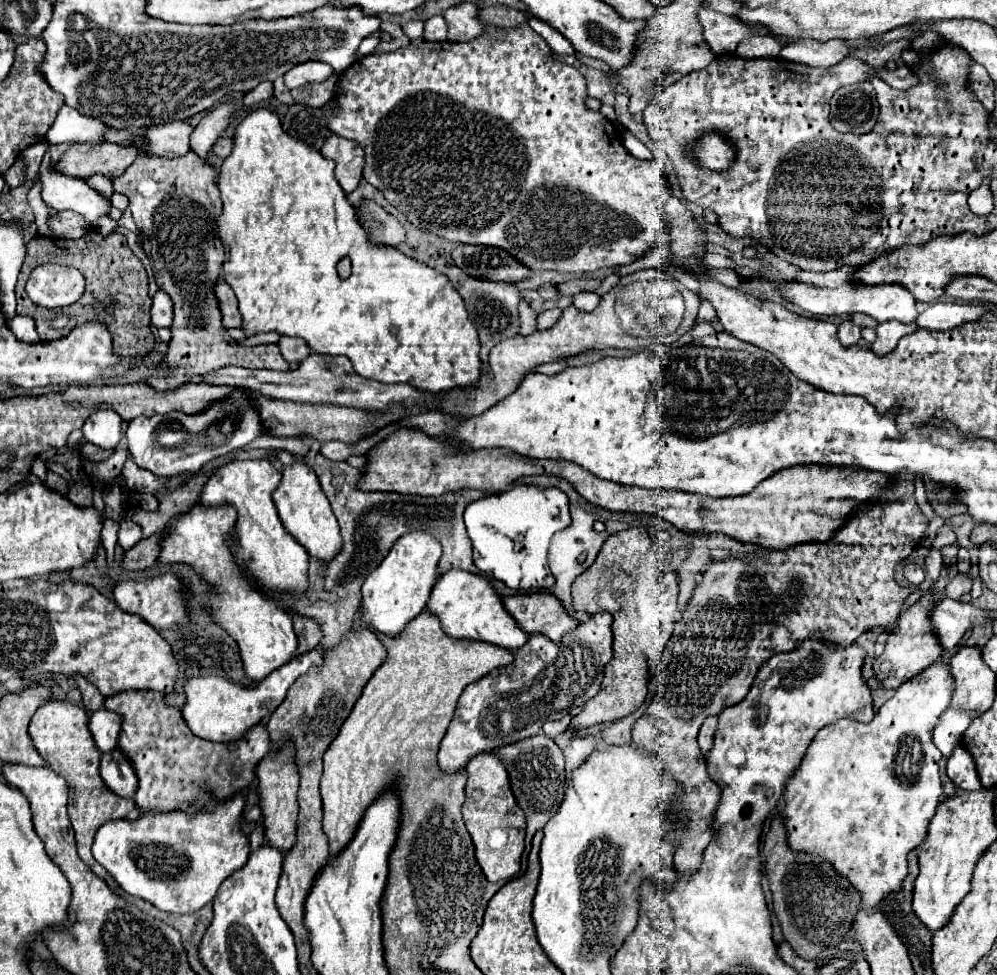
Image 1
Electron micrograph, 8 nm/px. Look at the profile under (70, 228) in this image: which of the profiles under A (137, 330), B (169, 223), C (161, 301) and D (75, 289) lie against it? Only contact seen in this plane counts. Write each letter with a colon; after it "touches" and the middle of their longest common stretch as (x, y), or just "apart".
A: touches (71, 239)
B: apart
C: apart
D: apart

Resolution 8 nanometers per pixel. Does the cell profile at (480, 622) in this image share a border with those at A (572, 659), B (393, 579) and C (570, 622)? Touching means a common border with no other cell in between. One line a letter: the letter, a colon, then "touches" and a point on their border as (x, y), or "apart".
A: touches (523, 643)
B: touches (430, 592)
C: touches (513, 616)

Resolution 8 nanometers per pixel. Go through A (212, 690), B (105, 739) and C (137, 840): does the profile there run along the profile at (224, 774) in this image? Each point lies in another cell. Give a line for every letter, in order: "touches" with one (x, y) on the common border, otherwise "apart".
A: touches (214, 740)
B: touches (120, 724)
C: touches (166, 811)

